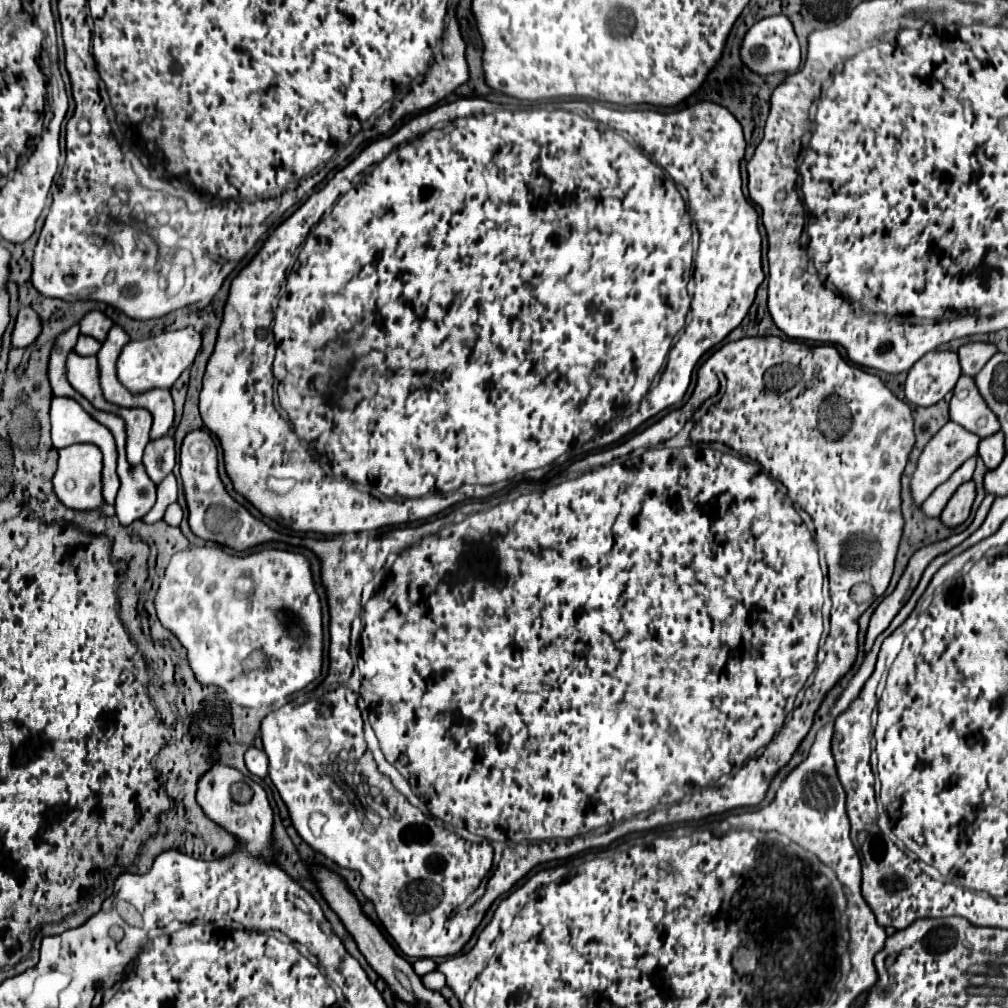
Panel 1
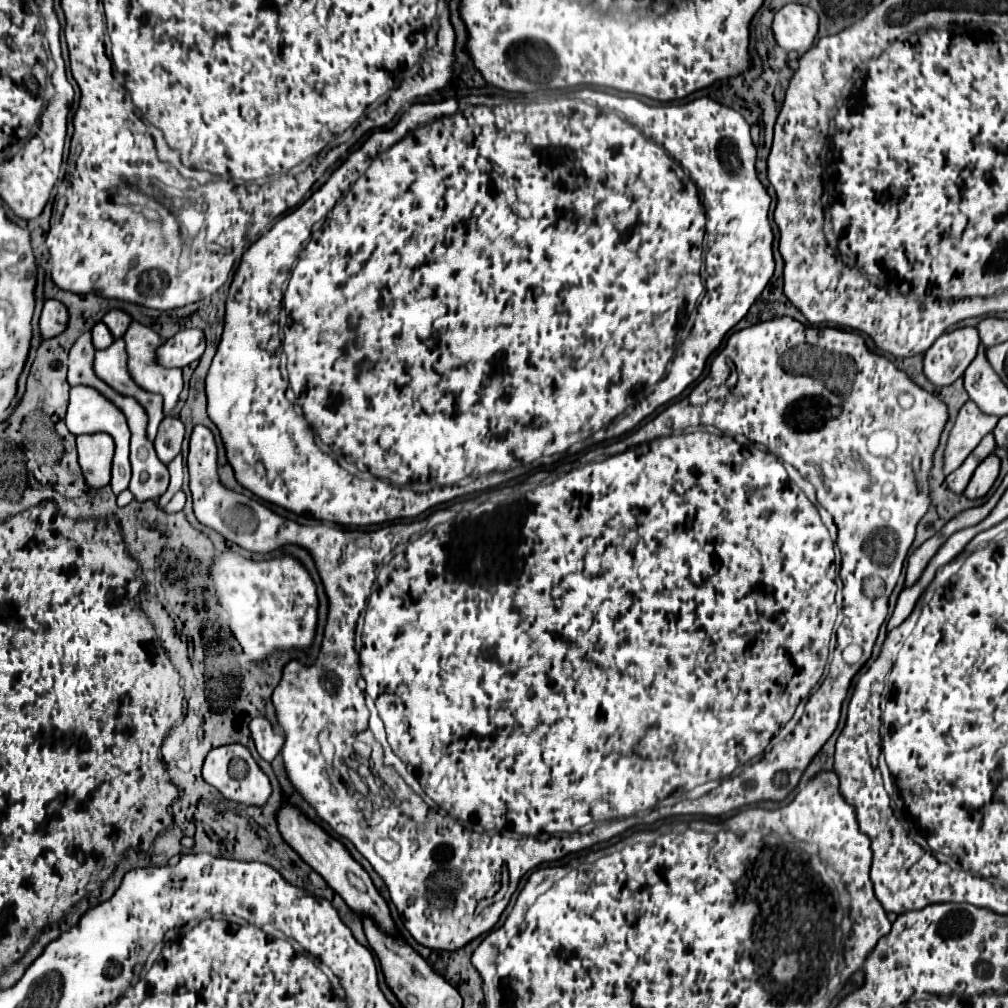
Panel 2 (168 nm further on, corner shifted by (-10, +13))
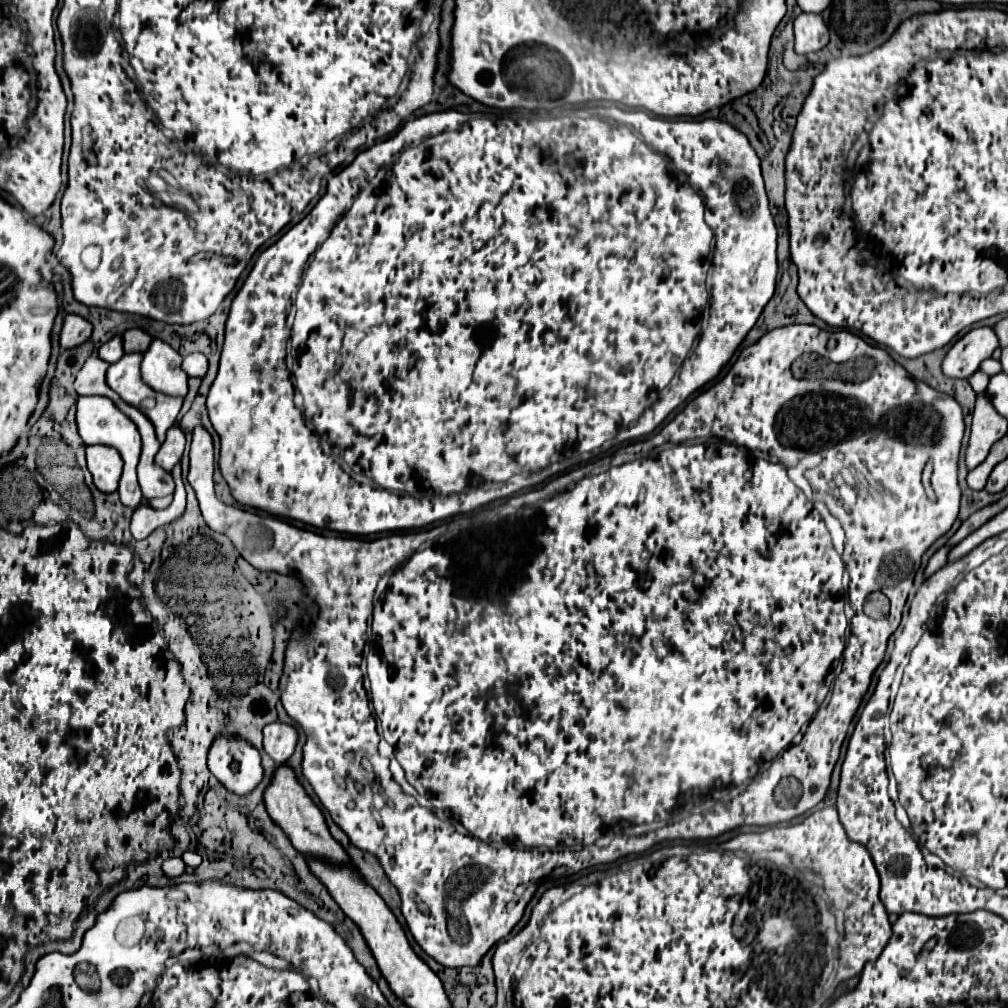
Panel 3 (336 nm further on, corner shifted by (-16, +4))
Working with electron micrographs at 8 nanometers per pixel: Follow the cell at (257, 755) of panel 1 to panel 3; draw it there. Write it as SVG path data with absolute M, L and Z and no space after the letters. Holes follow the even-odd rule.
M278 721L264 727L264 751L276 761L276 765L288 761L288 757L296 749L296 743L298 743L296 727Z

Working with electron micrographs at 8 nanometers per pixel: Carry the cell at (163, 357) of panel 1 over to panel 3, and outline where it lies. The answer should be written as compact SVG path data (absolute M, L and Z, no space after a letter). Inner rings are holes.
M192 353L188 357L184 357L182 369L190 375L190 377L204 377L208 371L208 359L202 353Z

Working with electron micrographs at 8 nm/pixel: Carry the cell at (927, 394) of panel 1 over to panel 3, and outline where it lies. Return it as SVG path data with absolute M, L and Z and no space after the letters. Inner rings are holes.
M976 327L952 345L952 349L948 351L948 355L942 363L942 371L948 377L966 379L974 371L978 371L980 363L986 357L992 357L996 347L1000 347L1000 343L998 343L994 329L992 327Z

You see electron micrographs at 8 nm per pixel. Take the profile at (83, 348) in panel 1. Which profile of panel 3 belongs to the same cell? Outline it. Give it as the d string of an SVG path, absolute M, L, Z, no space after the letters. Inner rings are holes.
M112 337L108 343L104 343L104 345L98 349L98 355L100 355L100 359L104 359L106 363L116 363L116 361L124 355L122 337Z

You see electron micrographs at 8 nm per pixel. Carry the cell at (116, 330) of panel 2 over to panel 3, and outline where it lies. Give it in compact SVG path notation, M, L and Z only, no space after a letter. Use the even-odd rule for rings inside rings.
M128 329L122 339L126 353L144 353L152 343L152 337L142 329Z

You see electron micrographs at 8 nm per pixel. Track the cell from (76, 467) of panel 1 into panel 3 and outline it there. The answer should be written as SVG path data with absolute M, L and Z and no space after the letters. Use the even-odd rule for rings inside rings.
M90 445L86 447L86 461L94 485L102 493L112 493L118 489L118 481L122 475L122 457L116 449L106 445Z

